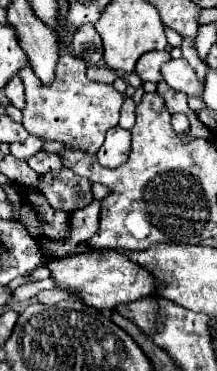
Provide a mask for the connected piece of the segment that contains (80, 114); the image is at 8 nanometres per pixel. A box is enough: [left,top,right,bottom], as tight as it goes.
[20,48,124,154]

